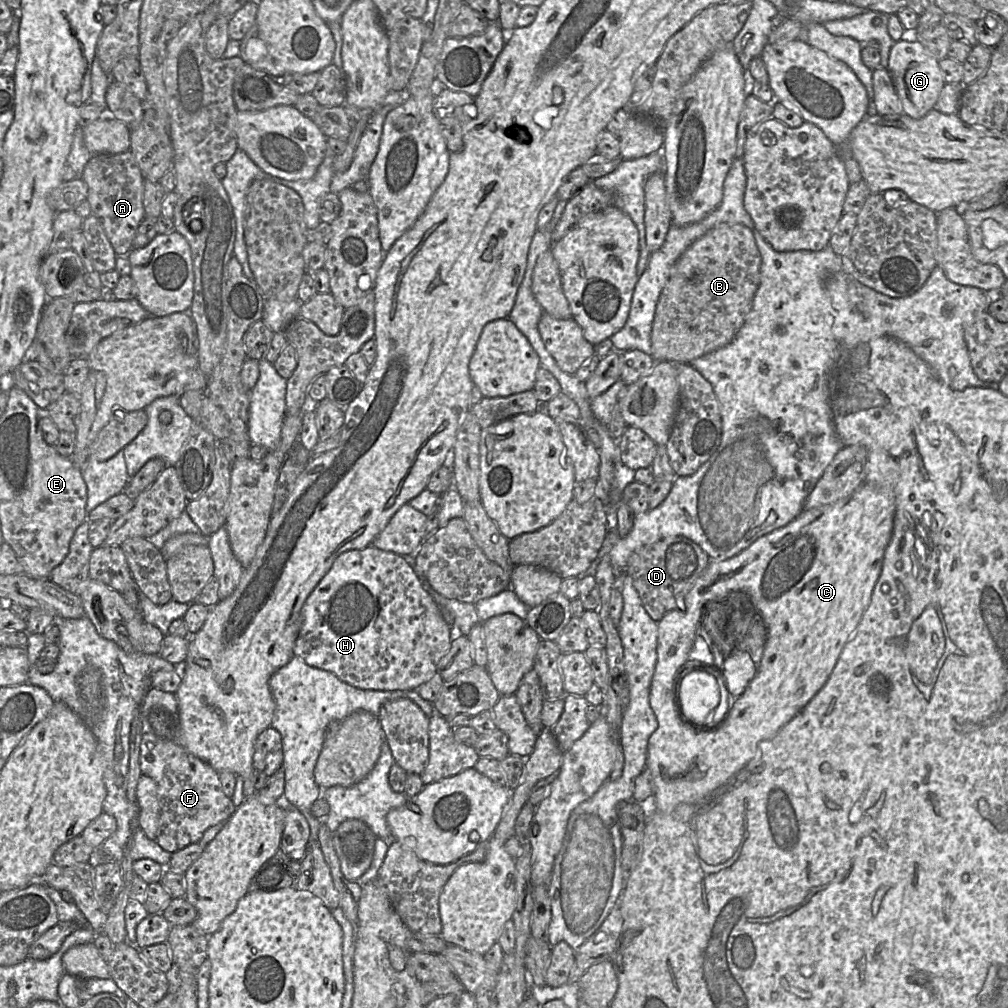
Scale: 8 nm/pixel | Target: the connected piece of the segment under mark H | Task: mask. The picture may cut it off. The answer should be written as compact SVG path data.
M370 545L363 549L350 550L340 554L327 574L310 593L301 610L301 626L293 651L294 656L300 657L309 666L329 671L343 682L359 689L379 691L417 690L437 672L440 660L449 652L452 645L451 630L452 627L445 621L441 608L425 590L416 570L407 563L405 558Z

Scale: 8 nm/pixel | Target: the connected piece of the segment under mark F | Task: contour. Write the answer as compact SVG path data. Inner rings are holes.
M149 689L141 704L141 713L140 768L142 774L156 782L161 807L155 841L162 849L173 854L198 843L210 827L226 823L237 807L224 794L218 772L181 744L181 720L175 693Z

